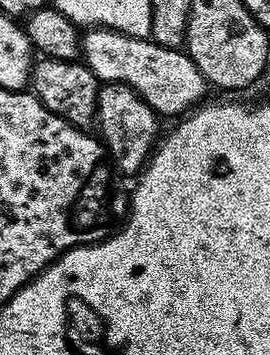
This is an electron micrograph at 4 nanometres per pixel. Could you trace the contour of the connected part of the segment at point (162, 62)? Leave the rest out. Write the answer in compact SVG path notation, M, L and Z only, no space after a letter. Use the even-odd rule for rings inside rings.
M95 26L86 32L80 39L79 50L90 73L102 83L131 86L162 117L177 118L188 113L209 91L207 79L182 49L163 47L149 38L124 35L109 28Z

